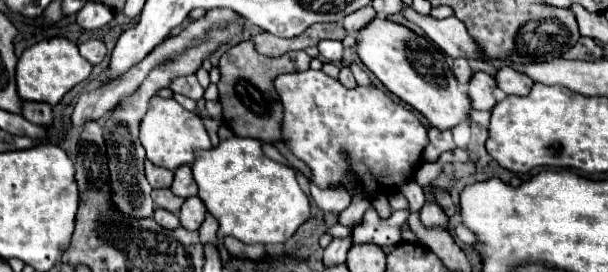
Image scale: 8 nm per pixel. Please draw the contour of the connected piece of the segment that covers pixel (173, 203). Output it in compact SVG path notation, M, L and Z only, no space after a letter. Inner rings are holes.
M152 190L152 200L158 208L164 208L164 210L170 210L174 214L180 212L182 204L184 204L184 198L178 198L174 196L170 190Z

